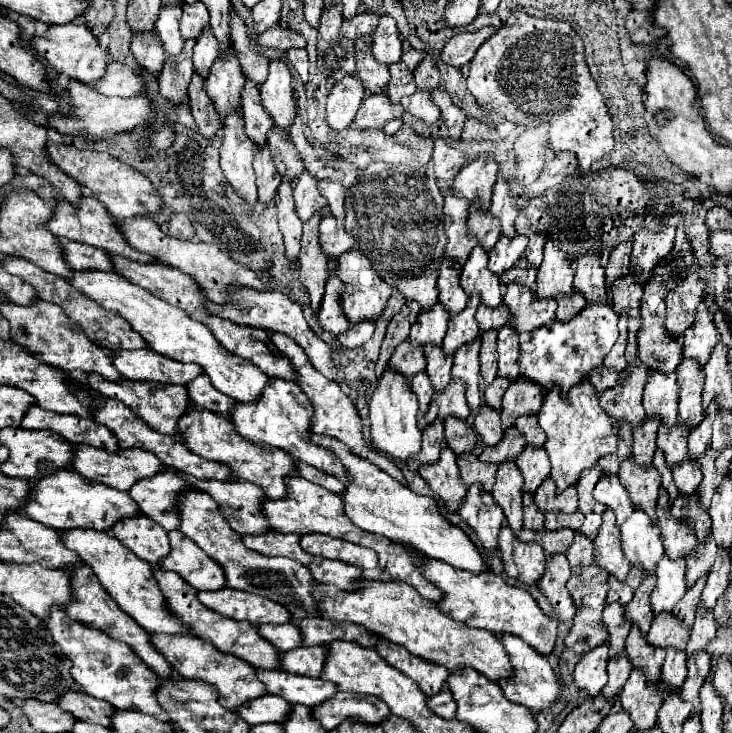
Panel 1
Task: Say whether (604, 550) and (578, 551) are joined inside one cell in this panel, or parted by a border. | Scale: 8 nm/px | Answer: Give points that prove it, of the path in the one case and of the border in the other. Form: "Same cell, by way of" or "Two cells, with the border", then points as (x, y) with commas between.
Two cells, with the border (593, 541), (595, 564), (597, 564), (598, 567), (601, 567), (601, 570), (605, 570), (605, 572), (608, 572), (610, 574), (610, 577)

